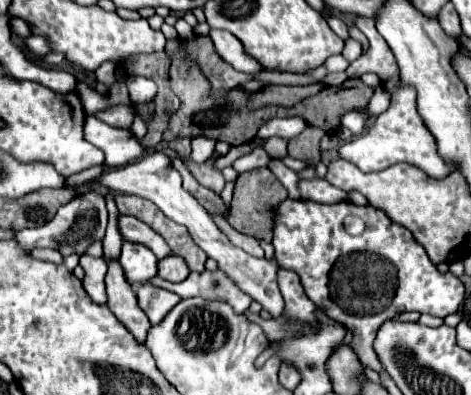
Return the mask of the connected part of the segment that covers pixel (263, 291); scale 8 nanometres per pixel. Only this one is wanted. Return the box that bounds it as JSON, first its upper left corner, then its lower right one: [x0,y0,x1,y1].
[97,149,285,319]

